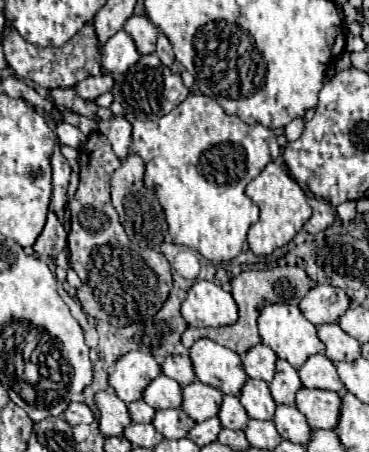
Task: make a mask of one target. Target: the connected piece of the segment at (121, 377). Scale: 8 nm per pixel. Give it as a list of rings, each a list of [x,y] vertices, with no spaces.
[[[130,351],[116,361],[116,369],[114,373],[110,373],[108,379],[116,395],[122,401],[132,403],[142,399],[142,393],[148,387],[148,383],[156,379],[160,373],[160,365],[150,353]]]

